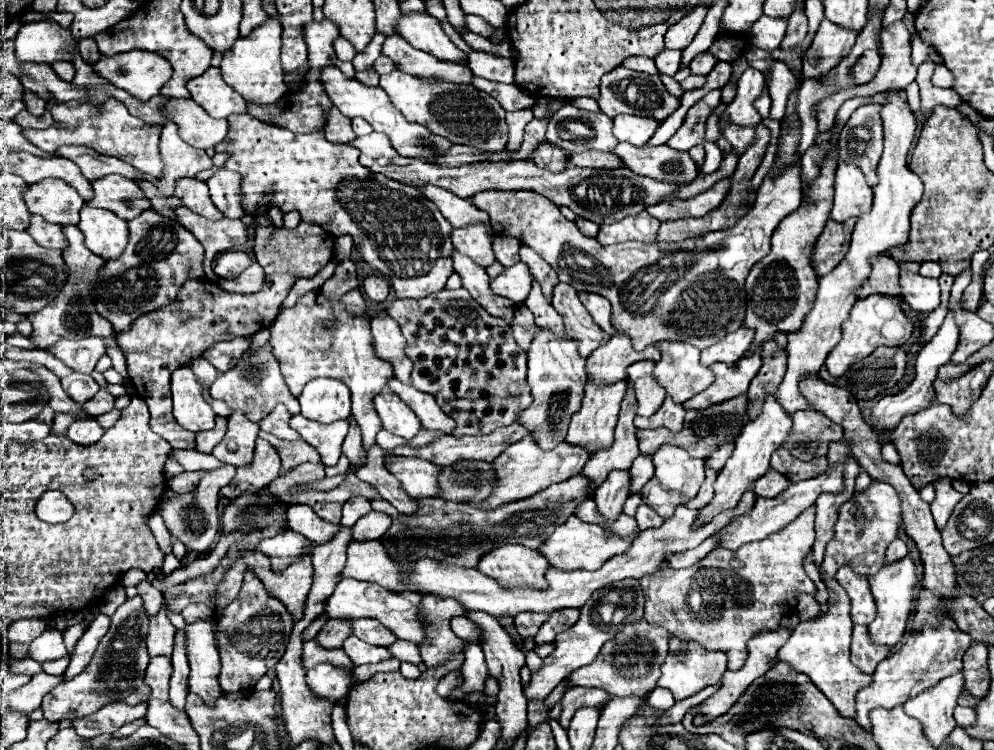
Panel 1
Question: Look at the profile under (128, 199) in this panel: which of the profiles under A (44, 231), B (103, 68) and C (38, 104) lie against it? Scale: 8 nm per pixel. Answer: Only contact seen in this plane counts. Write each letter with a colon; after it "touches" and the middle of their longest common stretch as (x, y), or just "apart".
A: apart
B: apart
C: apart

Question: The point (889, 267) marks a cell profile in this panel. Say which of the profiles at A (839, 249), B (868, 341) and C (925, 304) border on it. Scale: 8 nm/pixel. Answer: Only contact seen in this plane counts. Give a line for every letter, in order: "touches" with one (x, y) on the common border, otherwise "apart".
A: apart
B: touches (879, 292)
C: touches (899, 283)

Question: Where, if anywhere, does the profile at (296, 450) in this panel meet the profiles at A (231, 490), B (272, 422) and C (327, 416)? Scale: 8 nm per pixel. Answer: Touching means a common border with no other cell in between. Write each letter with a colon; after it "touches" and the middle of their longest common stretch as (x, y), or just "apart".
A: touches (274, 449)
B: touches (278, 437)
C: apart

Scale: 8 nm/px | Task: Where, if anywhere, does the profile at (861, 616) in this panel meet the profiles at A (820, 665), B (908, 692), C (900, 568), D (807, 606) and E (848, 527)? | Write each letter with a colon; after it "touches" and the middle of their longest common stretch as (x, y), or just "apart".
A: touches (847, 598)
B: apart
C: touches (873, 600)
D: apart
E: touches (851, 570)

